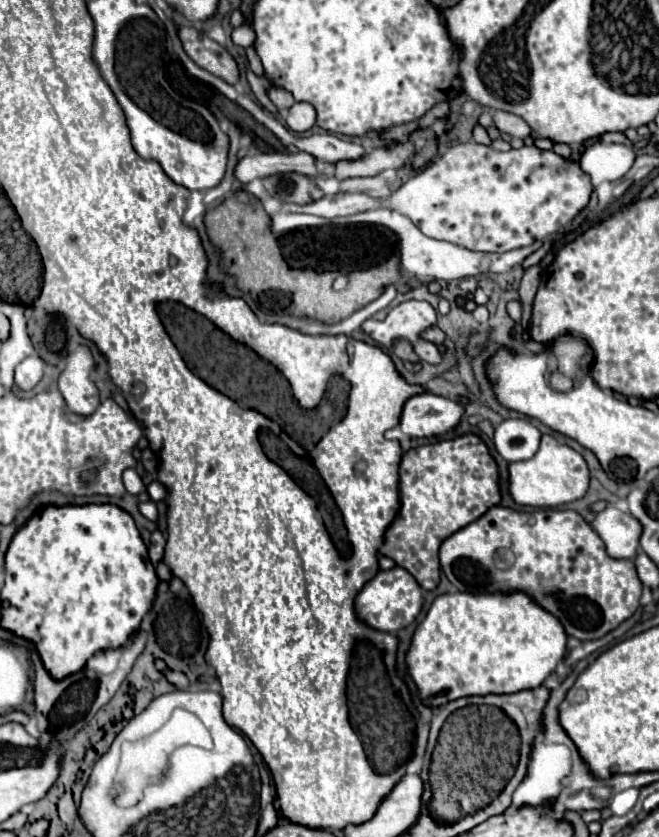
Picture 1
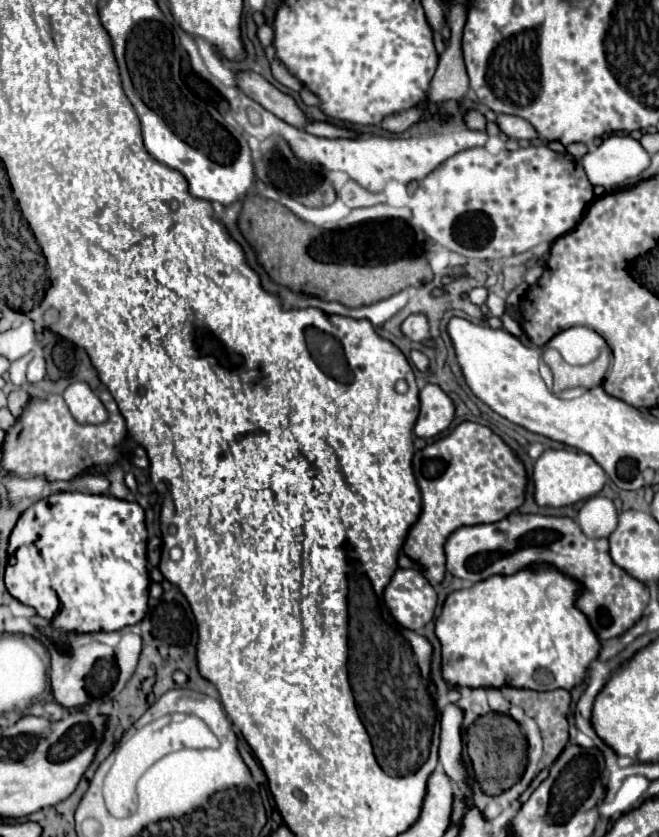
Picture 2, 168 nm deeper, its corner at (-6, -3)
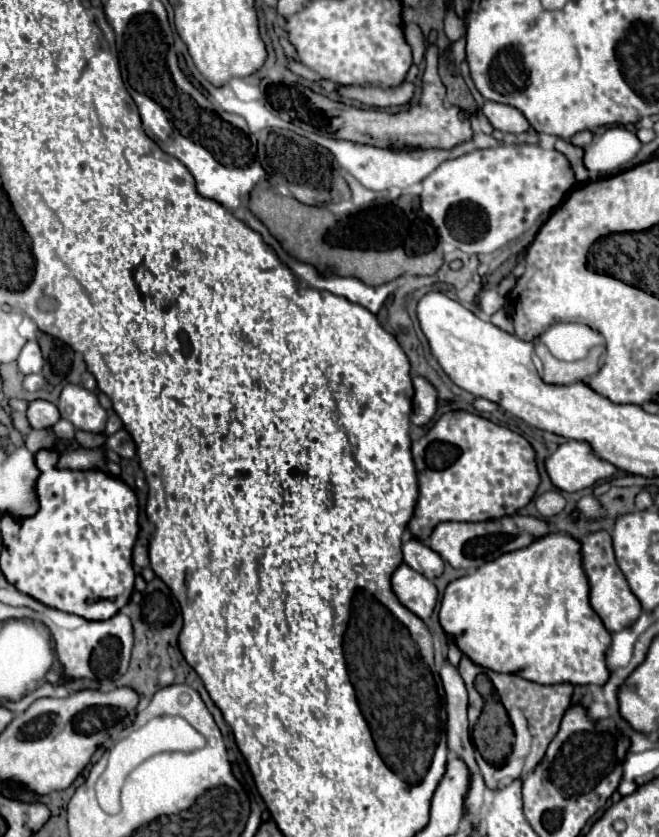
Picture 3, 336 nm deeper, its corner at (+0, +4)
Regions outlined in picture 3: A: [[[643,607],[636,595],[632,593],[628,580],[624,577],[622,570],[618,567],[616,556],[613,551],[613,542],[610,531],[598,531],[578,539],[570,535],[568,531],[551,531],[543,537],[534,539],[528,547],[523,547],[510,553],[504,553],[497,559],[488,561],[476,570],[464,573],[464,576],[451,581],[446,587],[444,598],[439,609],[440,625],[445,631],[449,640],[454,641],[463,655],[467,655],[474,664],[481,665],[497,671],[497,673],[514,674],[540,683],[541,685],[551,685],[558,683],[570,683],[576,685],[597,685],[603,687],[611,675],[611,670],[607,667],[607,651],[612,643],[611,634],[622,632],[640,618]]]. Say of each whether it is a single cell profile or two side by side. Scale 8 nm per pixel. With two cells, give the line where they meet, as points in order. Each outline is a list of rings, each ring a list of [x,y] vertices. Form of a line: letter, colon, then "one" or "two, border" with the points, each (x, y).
A: two, border (579, 539), (583, 570), (589, 585), (589, 605), (610, 634)

